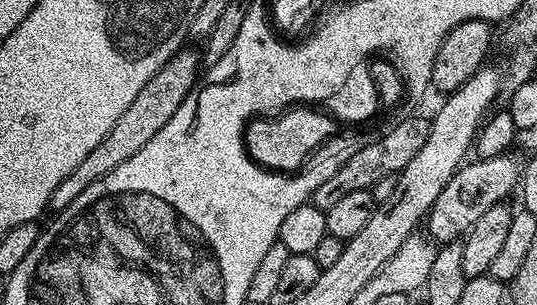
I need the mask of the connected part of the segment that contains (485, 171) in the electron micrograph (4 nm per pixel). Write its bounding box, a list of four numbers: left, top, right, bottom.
[425,154,521,244]

